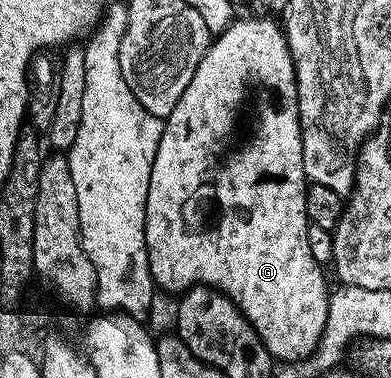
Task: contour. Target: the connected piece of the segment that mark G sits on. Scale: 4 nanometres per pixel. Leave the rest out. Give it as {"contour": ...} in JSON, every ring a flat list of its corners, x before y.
{"contour":[[236,18,220,35,212,38,210,49,205,53,205,57,201,57,201,65,197,65,197,73,193,73,193,81,189,81,189,89,181,93,173,113,167,116,163,136,157,145,149,177,149,197,145,205,145,241,151,278,154,279,156,288,160,291,186,293,200,285,213,287,238,307,241,314,247,318,247,324,254,329,257,337,265,345,267,352,276,360,303,361,314,355,315,346,323,336,329,313,329,286,327,287,327,279,323,276,324,268,315,260,313,253,309,253,309,224,305,209,308,186,309,180,303,171,295,63,291,59,284,28,280,24,278,27,271,19]]}

